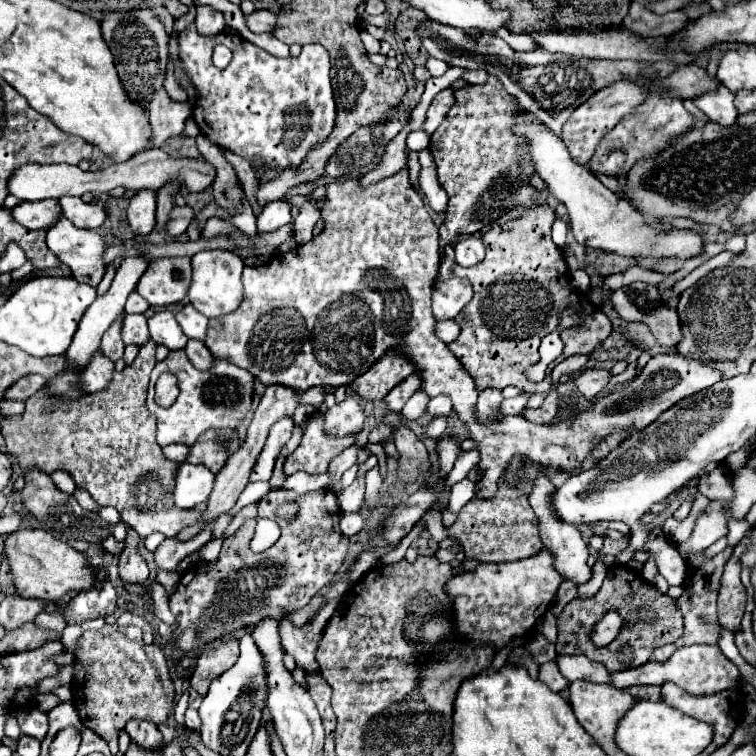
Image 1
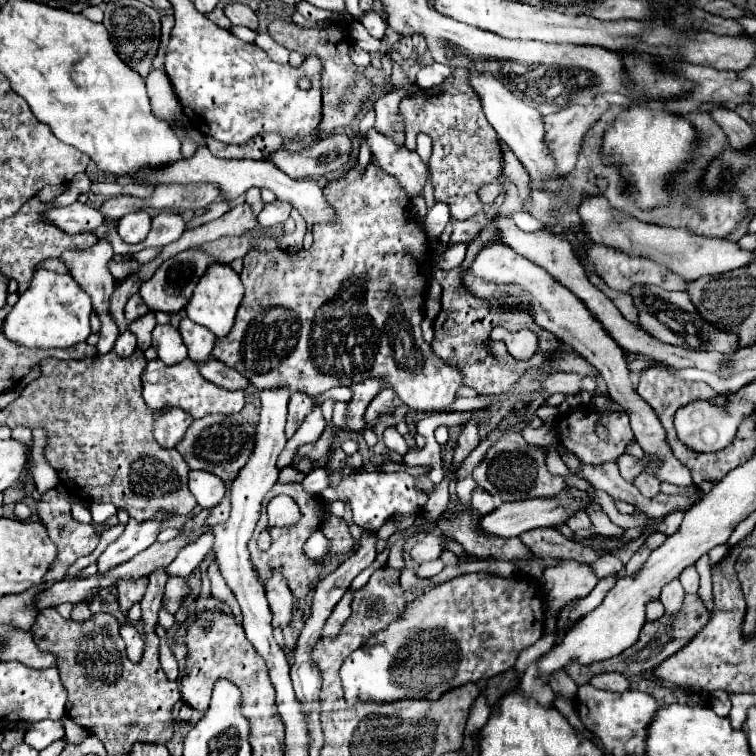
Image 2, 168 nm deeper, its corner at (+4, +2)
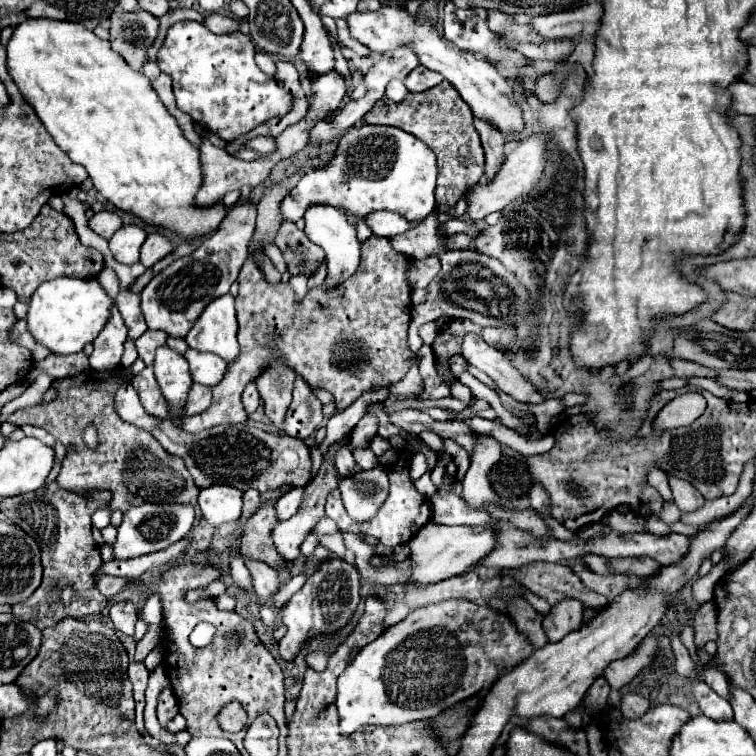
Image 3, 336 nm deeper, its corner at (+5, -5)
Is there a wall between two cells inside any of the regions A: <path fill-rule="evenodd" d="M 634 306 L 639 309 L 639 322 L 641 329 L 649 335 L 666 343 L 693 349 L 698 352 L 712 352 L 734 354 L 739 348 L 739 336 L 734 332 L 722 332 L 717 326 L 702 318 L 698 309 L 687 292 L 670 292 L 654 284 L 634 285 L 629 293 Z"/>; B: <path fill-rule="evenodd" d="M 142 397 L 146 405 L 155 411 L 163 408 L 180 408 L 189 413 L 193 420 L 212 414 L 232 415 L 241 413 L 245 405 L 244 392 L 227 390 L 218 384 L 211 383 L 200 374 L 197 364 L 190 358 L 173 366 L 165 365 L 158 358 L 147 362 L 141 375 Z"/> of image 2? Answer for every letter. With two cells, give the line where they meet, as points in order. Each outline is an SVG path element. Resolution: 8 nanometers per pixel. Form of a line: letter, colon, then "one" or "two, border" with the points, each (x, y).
A: one
B: one

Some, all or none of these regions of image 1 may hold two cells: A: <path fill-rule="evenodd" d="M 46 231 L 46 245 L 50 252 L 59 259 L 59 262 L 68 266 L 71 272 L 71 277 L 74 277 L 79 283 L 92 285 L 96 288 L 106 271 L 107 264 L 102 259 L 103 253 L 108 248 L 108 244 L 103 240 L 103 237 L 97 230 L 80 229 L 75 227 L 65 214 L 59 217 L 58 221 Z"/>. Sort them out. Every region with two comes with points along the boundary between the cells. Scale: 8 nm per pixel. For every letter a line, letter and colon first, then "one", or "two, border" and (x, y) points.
A: one

